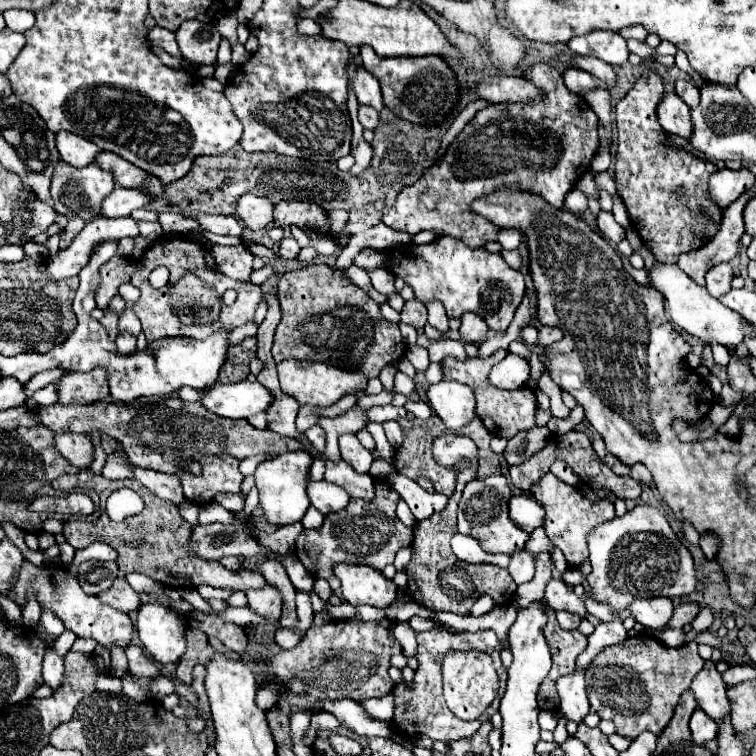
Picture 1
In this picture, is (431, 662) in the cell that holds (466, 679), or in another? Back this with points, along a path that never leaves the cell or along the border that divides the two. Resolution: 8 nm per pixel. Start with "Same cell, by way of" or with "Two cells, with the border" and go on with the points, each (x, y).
Two cells, with the border (493, 657), (488, 653), (479, 651), (448, 651), (446, 653), (445, 661), (441, 664), (442, 695), (449, 710), (460, 718)

